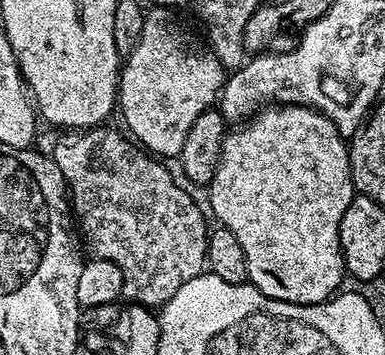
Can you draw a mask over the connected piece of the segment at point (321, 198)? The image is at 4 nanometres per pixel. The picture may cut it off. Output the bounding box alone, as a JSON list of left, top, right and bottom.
[208,105,356,305]

